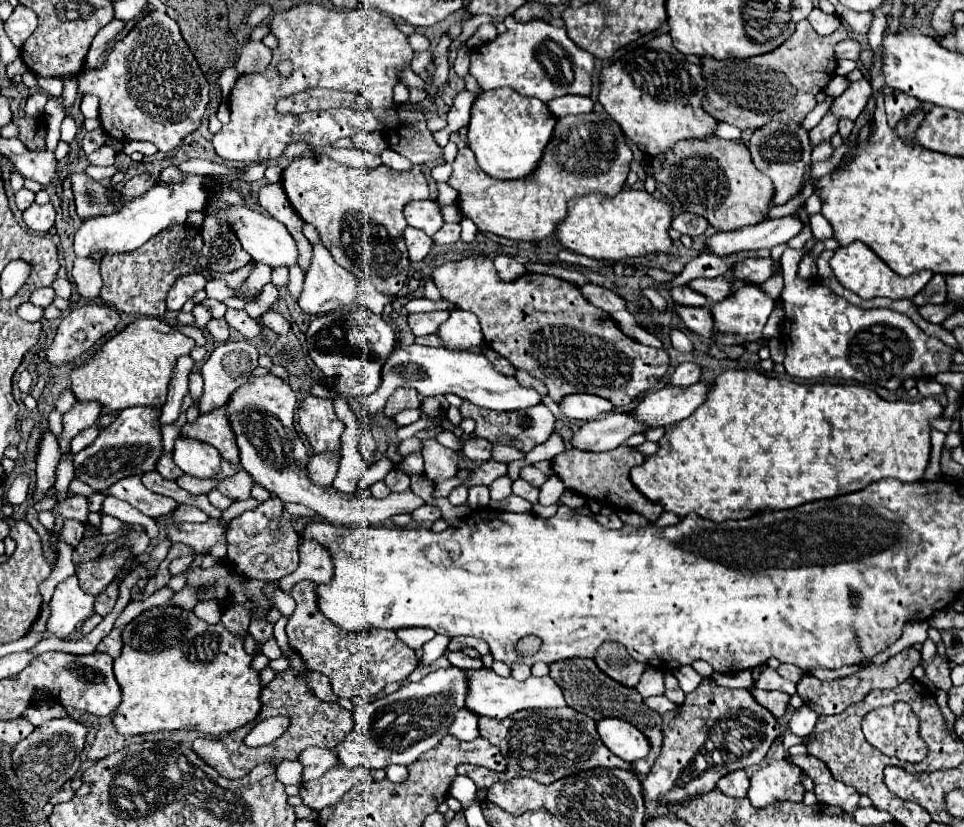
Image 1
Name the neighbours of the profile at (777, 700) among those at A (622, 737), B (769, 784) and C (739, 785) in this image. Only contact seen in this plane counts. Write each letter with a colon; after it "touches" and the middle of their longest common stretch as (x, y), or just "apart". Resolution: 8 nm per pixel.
A: apart
B: apart
C: apart

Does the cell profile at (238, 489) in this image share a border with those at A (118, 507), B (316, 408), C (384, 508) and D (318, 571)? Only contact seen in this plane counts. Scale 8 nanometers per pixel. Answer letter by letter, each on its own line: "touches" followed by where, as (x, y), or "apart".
A: apart
B: apart
C: touches (248, 473)
D: apart

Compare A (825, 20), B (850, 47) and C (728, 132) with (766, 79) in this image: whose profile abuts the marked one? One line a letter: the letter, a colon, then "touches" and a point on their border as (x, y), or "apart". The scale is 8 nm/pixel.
A: touches (817, 32)
B: touches (836, 45)
C: touches (730, 124)

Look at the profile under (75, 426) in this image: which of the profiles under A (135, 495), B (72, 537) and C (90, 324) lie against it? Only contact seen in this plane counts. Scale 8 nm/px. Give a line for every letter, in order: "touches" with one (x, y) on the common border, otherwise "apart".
A: apart
B: apart
C: apart

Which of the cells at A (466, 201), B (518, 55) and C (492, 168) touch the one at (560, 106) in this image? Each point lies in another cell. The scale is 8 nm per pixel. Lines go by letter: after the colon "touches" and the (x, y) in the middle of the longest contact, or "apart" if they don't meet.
A: touches (574, 113)
B: touches (567, 94)
C: touches (550, 111)

